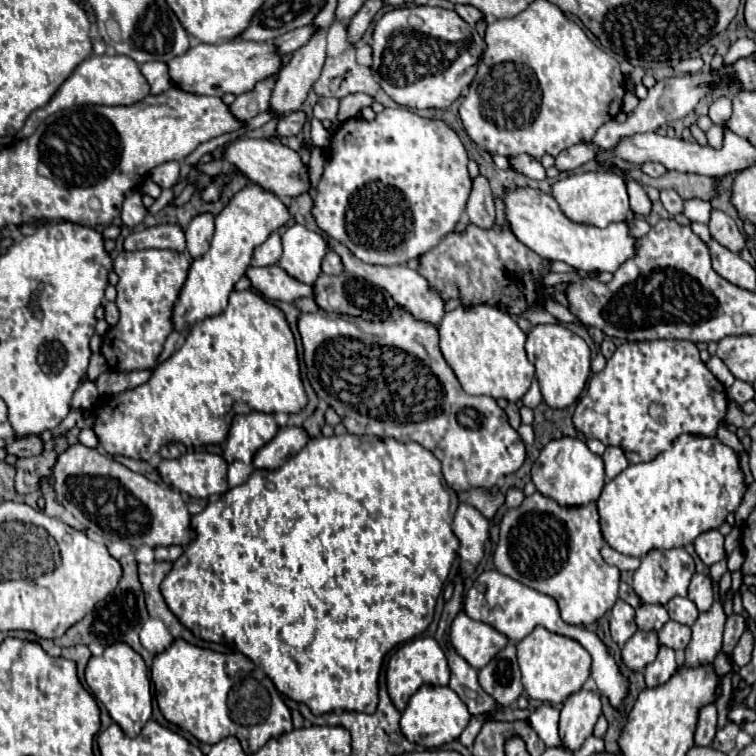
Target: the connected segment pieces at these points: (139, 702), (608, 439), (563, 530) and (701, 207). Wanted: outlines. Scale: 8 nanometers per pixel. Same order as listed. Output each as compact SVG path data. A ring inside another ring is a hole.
M116 643L104 649L100 657L92 657L86 667L86 683L94 697L104 703L110 717L122 727L128 737L136 737L152 717L152 691L148 667L144 659L128 645Z
M642 341L624 343L606 361L606 367L596 373L574 411L574 425L586 439L600 439L604 445L622 447L630 463L652 461L658 453L666 451L680 433L716 435L718 425L726 417L728 397L724 385L708 371L700 359L700 351L692 341Z
M536 491L528 497L524 497L520 507L508 509L504 513L504 517L500 521L500 539L498 539L492 559L500 573L524 583L526 587L540 591L544 595L554 597L560 607L560 615L566 623L590 625L590 623L598 621L606 611L610 611L618 599L620 571L612 565L606 565L606 561L600 555L602 545L604 545L604 535L600 529L600 515L598 515L596 503L588 503L582 507L562 507L554 499Z
M692 199L692 201L686 201L686 205L684 205L684 215L690 221L698 221L698 223L706 223L708 225L710 223L710 213L712 213L712 207L706 201Z

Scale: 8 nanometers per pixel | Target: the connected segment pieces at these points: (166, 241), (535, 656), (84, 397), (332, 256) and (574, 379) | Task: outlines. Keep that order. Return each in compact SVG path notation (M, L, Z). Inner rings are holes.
M164 223L156 227L148 227L142 231L136 231L126 237L124 241L126 251L136 251L136 249L174 249L174 251L184 251L186 249L186 237L184 229L176 223Z
M536 627L530 635L526 635L518 645L518 665L522 673L522 685L526 693L536 701L546 703L562 703L574 691L580 691L584 681L590 677L592 657L590 653L574 639L550 633L544 627Z
M84 379L80 389L76 389L74 397L72 397L72 407L80 407L80 409L92 409L94 403L98 401L98 391L96 391L96 383L90 379Z
M328 251L326 257L324 257L324 265L322 265L322 271L326 275L340 275L344 271L344 265L342 265L342 259L338 253L334 251Z
M536 325L528 333L526 353L530 363L536 367L536 379L544 401L552 409L562 409L572 405L584 391L590 377L590 347L582 337L566 329L564 325Z

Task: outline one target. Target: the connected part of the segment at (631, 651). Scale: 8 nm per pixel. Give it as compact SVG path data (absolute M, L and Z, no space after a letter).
M638 629L622 647L622 659L632 671L642 671L658 655L660 643L656 631Z

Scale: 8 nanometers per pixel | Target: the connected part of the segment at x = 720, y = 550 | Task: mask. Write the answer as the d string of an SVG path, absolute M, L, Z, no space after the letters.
M716 529L706 531L706 533L702 533L700 537L696 537L694 547L696 547L698 557L700 557L706 565L714 565L714 563L718 563L718 561L722 561L722 559L726 557L724 537L722 537L722 533L716 531Z

